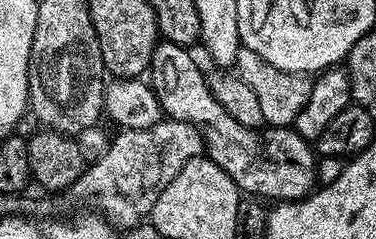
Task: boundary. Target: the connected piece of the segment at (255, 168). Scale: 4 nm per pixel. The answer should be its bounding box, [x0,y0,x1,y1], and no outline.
[150,41,317,202]

